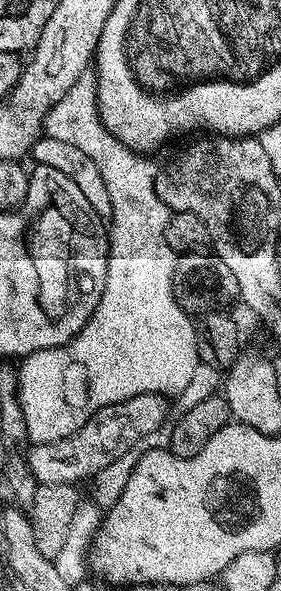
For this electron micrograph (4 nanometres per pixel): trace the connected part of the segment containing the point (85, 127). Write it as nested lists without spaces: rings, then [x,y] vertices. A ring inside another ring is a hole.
[[[90,75],[82,76],[82,78],[47,111],[44,122],[44,133],[45,136],[51,137],[52,139],[60,139],[63,143],[72,143],[72,147],[80,147],[80,151],[84,151],[84,155],[88,155],[92,159],[92,163],[96,163],[96,167],[100,167],[100,175],[104,175],[104,183],[108,187],[108,199],[112,199],[112,211],[108,218],[108,240],[110,243],[110,258],[114,261],[114,281],[106,281],[104,283],[102,298],[96,307],[96,311],[92,315],[92,319],[88,319],[86,326],[84,326],[74,338],[60,347],[36,351],[32,355],[21,358],[20,364],[17,366],[19,403],[20,407],[23,408],[24,420],[27,424],[27,435],[29,440],[34,443],[64,439],[68,435],[80,431],[80,427],[84,427],[84,423],[88,423],[88,419],[92,415],[96,415],[96,411],[100,411],[100,407],[115,405],[121,401],[132,399],[136,395],[160,393],[167,398],[174,399],[179,393],[184,391],[184,387],[188,386],[188,383],[191,382],[192,375],[199,363],[198,348],[196,347],[195,322],[192,320],[191,314],[186,313],[180,307],[178,300],[174,298],[174,263],[176,255],[172,251],[172,247],[168,247],[168,243],[166,242],[166,228],[168,227],[168,219],[172,211],[158,198],[154,190],[154,178],[158,175],[159,166],[157,164],[153,165],[153,163],[146,158],[149,156],[129,149],[119,137],[114,137],[106,130],[106,124],[102,122],[98,114],[98,91],[96,81],[95,78]]]

